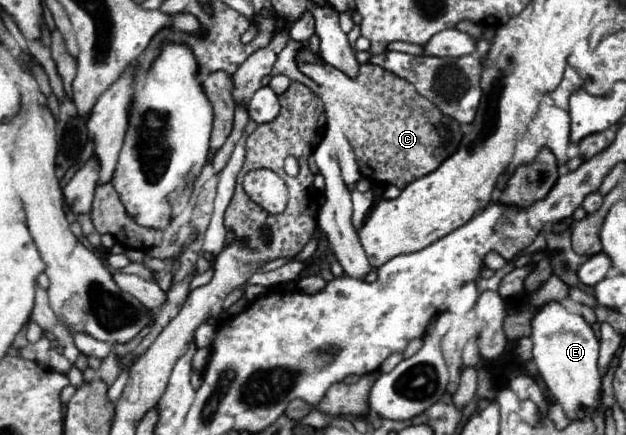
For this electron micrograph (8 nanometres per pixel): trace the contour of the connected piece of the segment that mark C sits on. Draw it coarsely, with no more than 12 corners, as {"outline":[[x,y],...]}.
{"outline":[[319,55],[328,115],[315,149],[347,143],[361,178],[407,187],[439,167],[447,137],[411,83],[371,65],[349,79]]}

